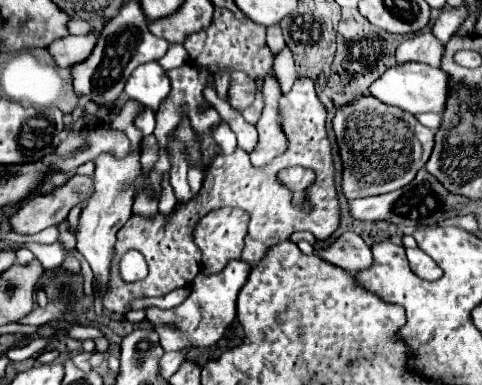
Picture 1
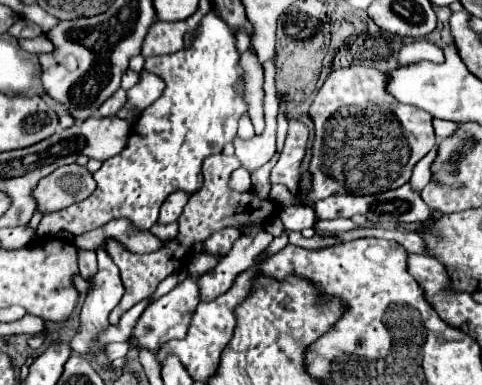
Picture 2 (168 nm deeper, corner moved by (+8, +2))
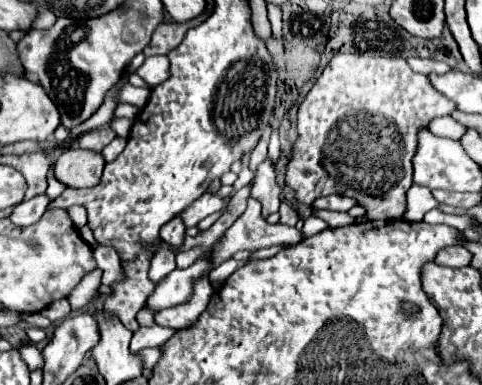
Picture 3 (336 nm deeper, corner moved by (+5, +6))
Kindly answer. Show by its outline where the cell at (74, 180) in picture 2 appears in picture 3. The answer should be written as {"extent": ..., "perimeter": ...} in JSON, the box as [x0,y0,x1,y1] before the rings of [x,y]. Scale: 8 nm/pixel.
{"extent":[55,148,103,188],"perimeter":[[[73,148],[55,160],[55,178],[67,188],[93,188],[101,180],[103,164],[101,154]]]}

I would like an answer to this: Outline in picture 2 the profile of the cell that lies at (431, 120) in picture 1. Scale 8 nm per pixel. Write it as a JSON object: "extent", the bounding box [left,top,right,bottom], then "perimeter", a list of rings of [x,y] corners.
{"extent":[434,118,458,140],"perimeter":[[[434,118],[434,130],[436,130],[436,138],[438,140],[444,140],[448,138],[452,132],[456,132],[458,124],[454,122],[446,122],[446,120],[440,120],[440,118]]]}

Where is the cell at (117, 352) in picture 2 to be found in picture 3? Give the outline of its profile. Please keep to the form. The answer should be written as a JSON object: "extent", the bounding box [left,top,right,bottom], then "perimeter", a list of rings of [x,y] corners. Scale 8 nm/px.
{"extent":[131,326,175,352],"perimeter":[[[151,326],[151,328],[139,328],[135,334],[133,334],[133,340],[131,340],[131,352],[137,352],[141,348],[157,348],[161,346],[165,340],[169,340],[171,336],[175,334],[173,328],[163,328],[163,326]]]}

